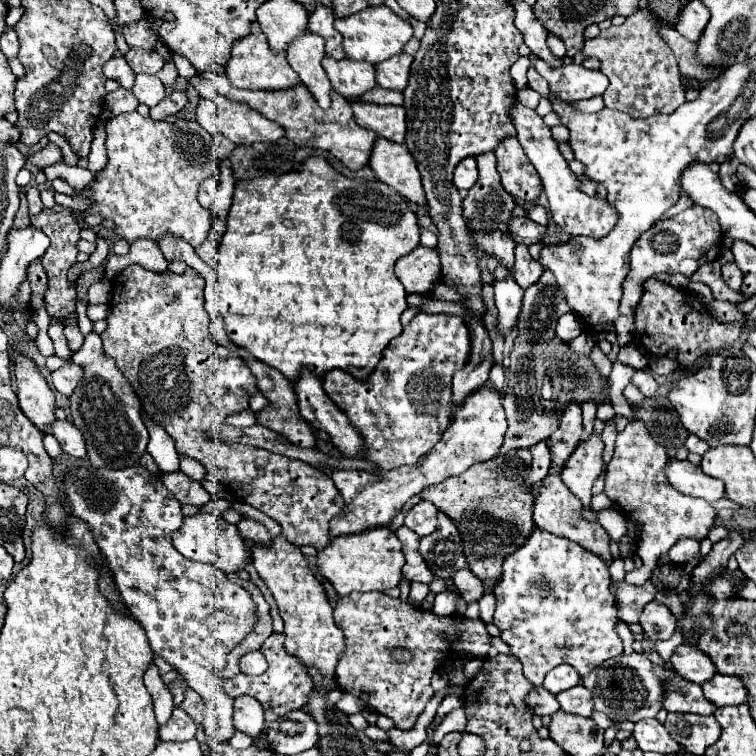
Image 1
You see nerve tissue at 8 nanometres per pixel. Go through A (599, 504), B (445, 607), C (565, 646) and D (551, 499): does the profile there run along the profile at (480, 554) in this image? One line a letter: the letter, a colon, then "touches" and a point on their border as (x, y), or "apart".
A: apart
B: apart
C: touches (512, 553)
D: touches (532, 514)

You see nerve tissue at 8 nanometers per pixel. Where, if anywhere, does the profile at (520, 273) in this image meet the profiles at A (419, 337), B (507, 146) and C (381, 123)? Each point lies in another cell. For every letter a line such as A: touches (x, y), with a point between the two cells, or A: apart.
A: apart
B: apart
C: apart

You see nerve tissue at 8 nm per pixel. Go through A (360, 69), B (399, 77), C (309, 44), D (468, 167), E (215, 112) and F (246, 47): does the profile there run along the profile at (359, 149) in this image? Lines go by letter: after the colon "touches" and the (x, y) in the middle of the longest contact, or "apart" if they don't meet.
A: touches (341, 94)
B: apart
C: touches (315, 98)
D: apart
E: touches (256, 110)
F: touches (258, 89)

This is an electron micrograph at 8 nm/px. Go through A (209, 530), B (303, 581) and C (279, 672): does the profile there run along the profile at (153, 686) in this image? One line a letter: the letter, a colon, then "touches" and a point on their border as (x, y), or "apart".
A: apart
B: apart
C: apart

